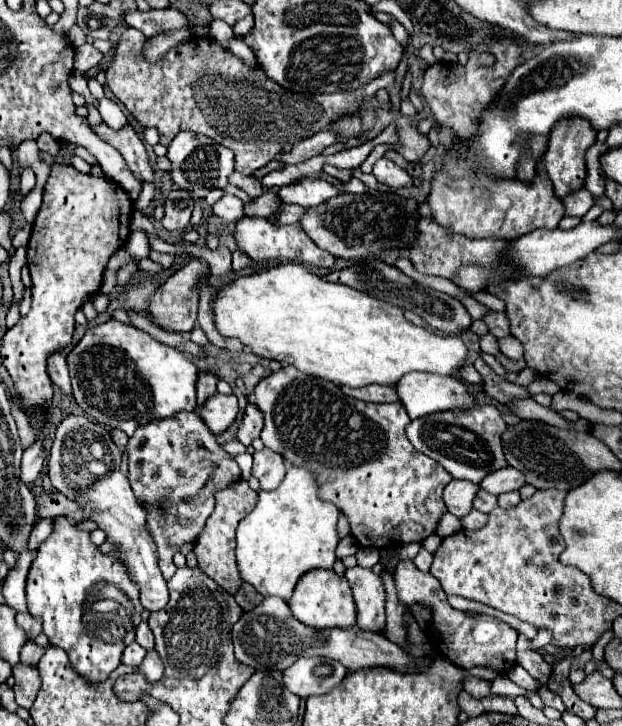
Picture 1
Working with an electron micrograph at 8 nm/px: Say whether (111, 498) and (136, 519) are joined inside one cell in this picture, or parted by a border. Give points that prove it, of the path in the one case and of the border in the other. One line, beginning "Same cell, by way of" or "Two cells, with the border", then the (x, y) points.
Same cell, by way of (136, 516)

